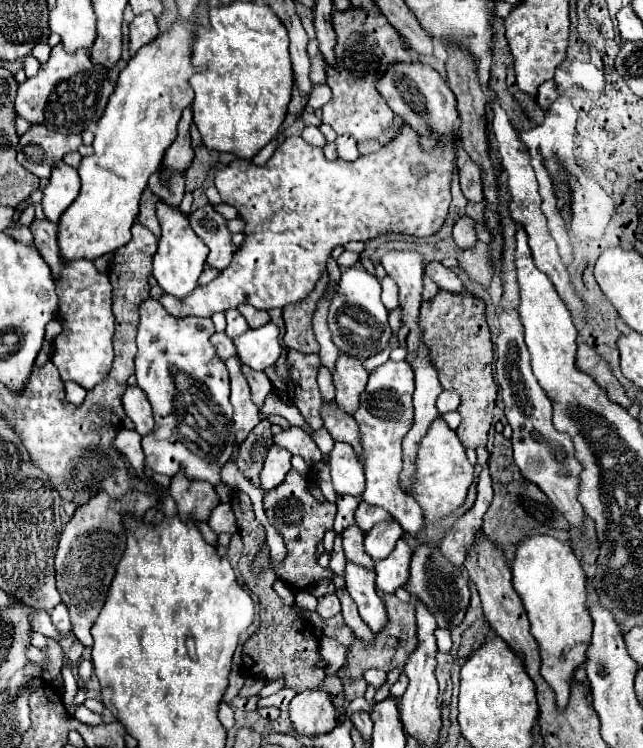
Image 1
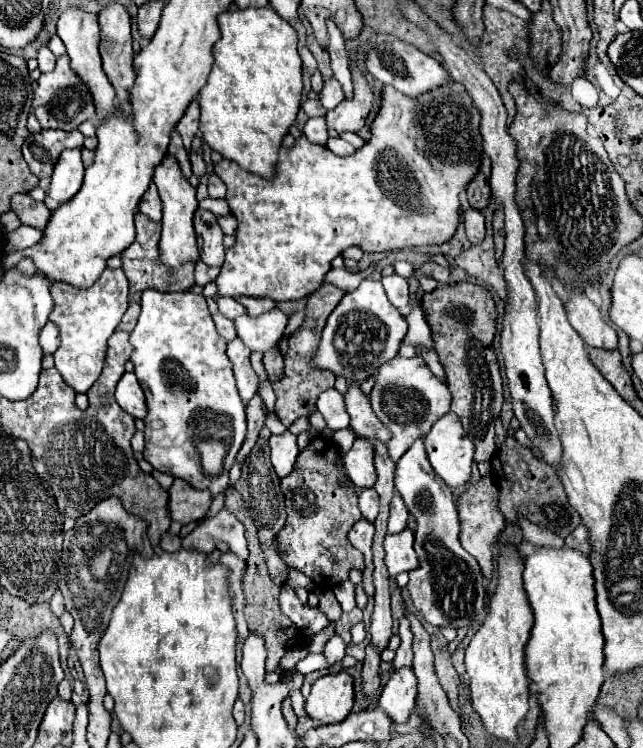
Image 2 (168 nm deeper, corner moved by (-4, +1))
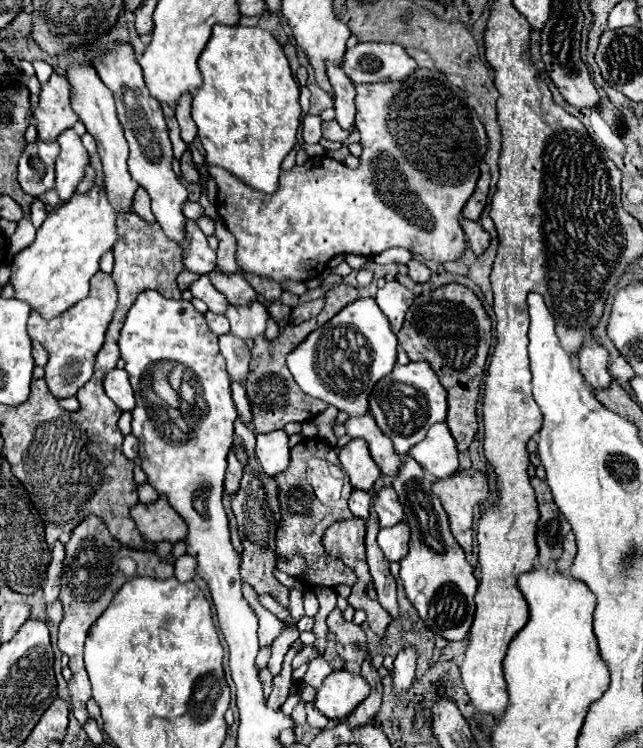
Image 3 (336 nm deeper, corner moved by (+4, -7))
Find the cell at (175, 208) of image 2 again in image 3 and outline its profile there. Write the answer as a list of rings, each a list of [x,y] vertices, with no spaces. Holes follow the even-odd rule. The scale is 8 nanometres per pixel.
[[[117,44],[109,54],[95,60],[95,70],[115,98],[117,118],[129,142],[129,174],[139,182],[139,186],[147,190],[151,198],[153,214],[157,222],[161,224],[163,232],[171,240],[181,242],[183,224],[185,224],[185,216],[181,208],[183,208],[183,202],[187,200],[187,188],[181,184],[181,180],[175,176],[171,168],[173,150],[171,150],[171,140],[167,134],[167,124],[165,124],[159,102],[147,92],[143,70],[139,68],[139,62],[135,60],[133,48],[129,44]]]

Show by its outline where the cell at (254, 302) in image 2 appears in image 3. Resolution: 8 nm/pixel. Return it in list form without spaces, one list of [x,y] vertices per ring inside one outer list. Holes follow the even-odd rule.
[[[215,268],[209,272],[209,278],[211,278],[213,286],[225,294],[229,304],[241,306],[241,304],[249,304],[257,298],[257,292],[249,286],[249,282],[241,276],[241,272],[223,274],[219,268]]]

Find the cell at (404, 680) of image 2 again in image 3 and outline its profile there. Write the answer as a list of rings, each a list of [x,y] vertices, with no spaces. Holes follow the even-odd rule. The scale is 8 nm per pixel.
[[[407,646],[397,654],[395,670],[393,670],[393,692],[395,694],[403,694],[413,684],[415,662],[417,662],[417,650],[413,646]]]

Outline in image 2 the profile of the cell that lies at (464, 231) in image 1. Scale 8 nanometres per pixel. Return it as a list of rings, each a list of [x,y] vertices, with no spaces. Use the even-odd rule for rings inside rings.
[[[467,208],[463,212],[463,224],[465,224],[465,232],[471,244],[479,244],[485,238],[485,218],[479,210]]]

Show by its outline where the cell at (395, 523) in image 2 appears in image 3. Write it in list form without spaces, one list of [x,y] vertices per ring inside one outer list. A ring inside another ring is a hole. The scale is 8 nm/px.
[[[385,484],[381,490],[377,490],[373,494],[371,506],[375,508],[375,512],[379,516],[379,524],[383,528],[395,526],[397,522],[403,520],[403,506],[399,504],[399,498],[395,496],[395,490],[391,488],[391,484]]]

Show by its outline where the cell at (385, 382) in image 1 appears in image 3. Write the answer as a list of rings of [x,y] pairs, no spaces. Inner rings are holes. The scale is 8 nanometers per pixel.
[[[409,362],[405,366],[395,366],[389,376],[379,380],[375,384],[371,396],[369,396],[371,414],[377,422],[377,426],[387,434],[397,454],[407,454],[411,446],[421,442],[427,434],[427,430],[435,422],[443,422],[447,416],[447,392],[439,384],[435,372],[425,362]],[[409,426],[409,432],[407,432]]]

